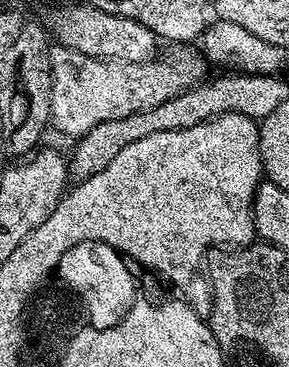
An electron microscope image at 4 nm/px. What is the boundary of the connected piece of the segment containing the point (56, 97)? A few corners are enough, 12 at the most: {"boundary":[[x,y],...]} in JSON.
{"boundary":[[53,46],[51,126],[79,137],[209,74],[195,46],[141,63]]}

